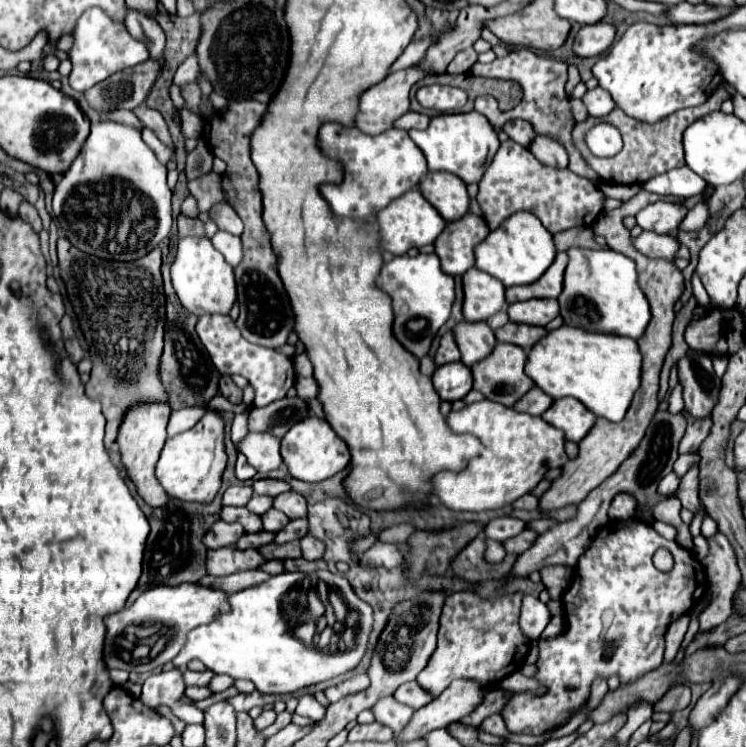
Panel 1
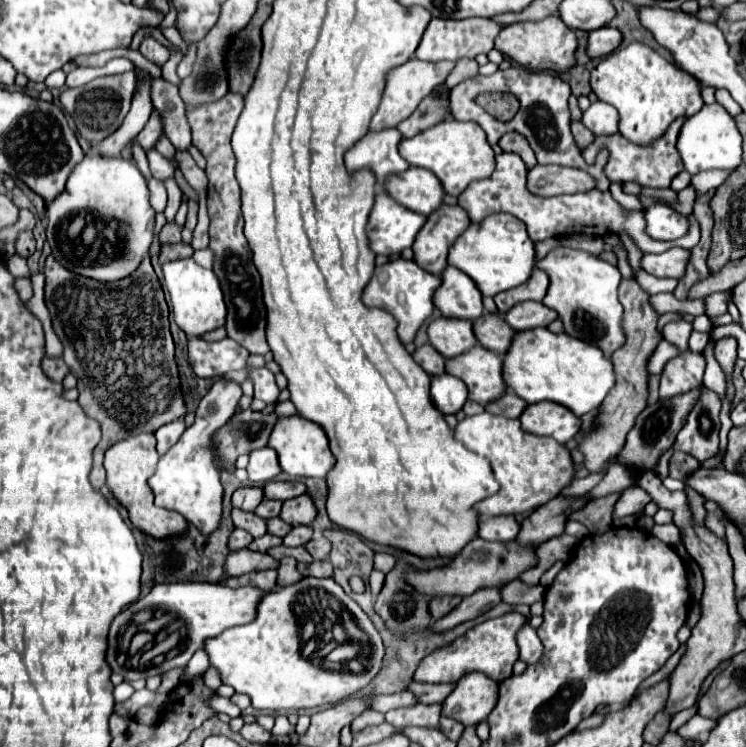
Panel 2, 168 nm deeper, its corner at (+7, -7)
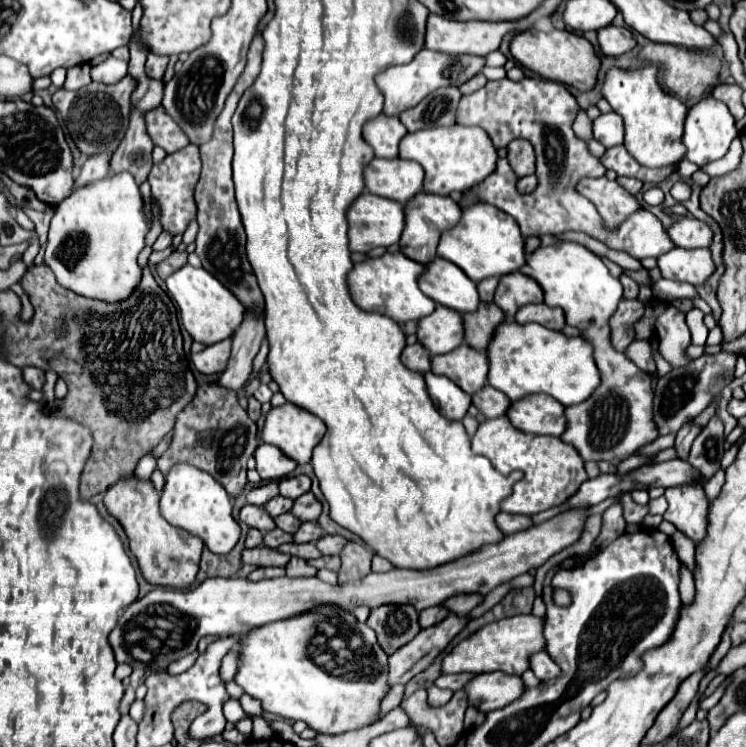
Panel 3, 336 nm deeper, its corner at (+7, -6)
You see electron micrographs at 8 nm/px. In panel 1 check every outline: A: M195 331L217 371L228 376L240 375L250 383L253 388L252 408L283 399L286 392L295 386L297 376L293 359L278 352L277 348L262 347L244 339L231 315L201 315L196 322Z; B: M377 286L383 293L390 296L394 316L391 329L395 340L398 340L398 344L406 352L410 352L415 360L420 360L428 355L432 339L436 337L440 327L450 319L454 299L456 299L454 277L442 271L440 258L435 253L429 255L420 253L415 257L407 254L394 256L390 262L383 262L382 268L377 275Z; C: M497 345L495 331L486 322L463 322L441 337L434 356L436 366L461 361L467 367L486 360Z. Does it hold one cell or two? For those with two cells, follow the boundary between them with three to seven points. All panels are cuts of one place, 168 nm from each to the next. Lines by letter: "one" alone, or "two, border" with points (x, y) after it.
A: one
B: one
C: two, border (453, 331), (457, 346), (461, 360)

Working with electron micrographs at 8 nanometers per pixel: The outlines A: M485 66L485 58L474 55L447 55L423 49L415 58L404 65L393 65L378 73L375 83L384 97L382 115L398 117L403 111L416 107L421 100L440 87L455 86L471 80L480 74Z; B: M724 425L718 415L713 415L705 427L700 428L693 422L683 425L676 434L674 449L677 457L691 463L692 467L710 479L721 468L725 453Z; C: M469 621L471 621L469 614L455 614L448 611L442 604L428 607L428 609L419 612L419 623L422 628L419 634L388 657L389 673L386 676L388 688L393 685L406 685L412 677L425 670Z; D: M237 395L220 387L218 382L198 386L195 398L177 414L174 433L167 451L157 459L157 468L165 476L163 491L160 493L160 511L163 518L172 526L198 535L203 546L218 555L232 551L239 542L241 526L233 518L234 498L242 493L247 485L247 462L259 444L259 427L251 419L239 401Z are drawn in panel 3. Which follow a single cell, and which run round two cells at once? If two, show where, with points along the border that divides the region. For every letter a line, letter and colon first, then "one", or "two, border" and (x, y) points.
A: one
B: two, border (700, 428), (692, 440), (687, 459)
C: two, border (450, 612), (433, 625), (422, 628)
D: two, border (164, 475), (176, 462), (189, 462), (199, 469), (208, 472), (233, 498)

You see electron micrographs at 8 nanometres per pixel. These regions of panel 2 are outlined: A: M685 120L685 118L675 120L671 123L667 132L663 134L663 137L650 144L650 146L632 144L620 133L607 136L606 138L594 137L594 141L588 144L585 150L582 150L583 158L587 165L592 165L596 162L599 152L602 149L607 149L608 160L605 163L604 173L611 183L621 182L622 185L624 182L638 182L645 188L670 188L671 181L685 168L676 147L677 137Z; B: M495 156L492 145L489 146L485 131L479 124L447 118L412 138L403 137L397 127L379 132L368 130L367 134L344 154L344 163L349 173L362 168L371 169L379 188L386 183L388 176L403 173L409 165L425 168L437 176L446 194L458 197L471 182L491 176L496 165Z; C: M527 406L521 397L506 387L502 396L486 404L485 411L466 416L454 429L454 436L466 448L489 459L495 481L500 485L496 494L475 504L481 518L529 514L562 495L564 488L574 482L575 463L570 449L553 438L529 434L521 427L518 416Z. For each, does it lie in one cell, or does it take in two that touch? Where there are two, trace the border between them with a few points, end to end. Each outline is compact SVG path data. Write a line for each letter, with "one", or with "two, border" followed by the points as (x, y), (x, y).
A: one
B: two, border (404, 137), (398, 143), (397, 151), (410, 164)
C: two, border (485, 411), (501, 415), (517, 419)

